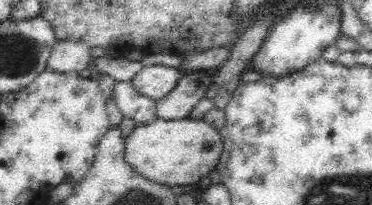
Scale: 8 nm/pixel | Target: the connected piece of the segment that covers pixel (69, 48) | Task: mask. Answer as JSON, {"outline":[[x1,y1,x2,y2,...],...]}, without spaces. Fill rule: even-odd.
{"outline":[[59,40,52,47,47,69,53,72,88,70,92,56,90,48,81,41]]}

